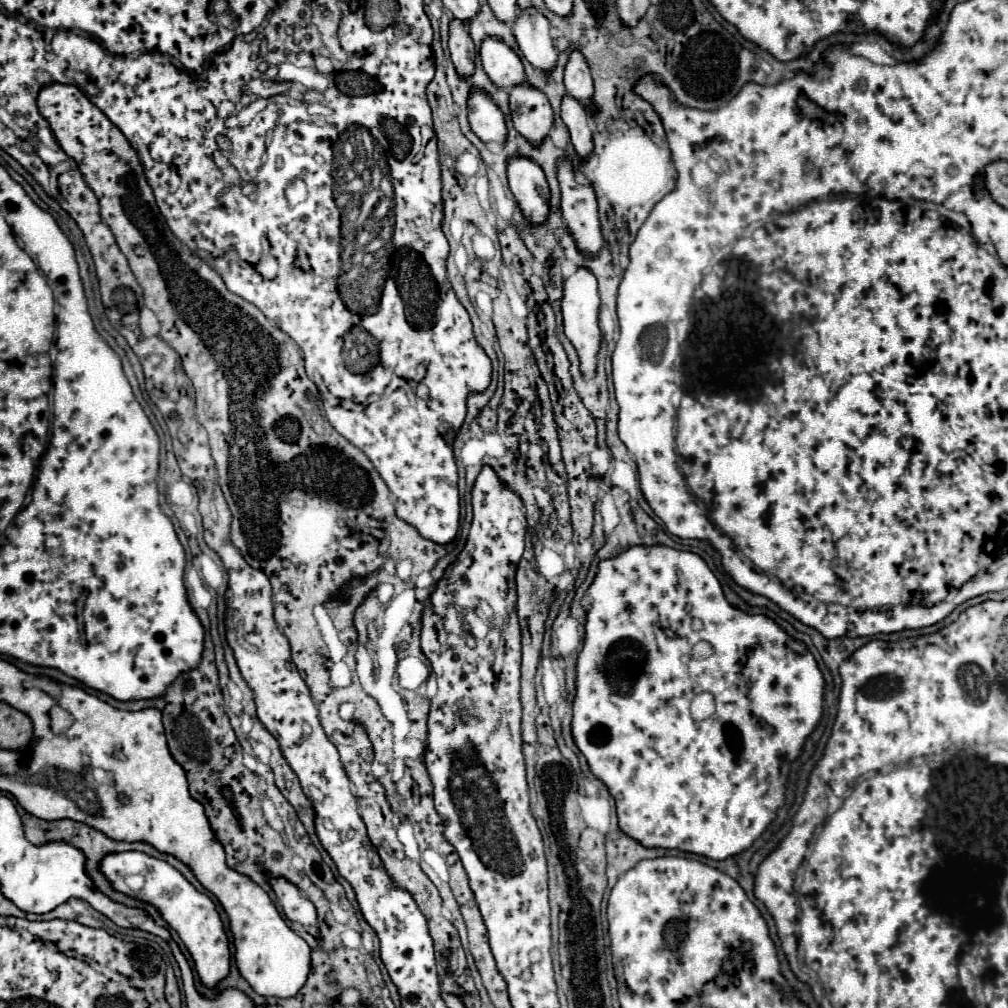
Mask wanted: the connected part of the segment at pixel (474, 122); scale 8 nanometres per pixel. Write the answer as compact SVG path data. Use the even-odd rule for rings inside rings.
M471 92L469 124L471 124L471 130L477 134L477 138L485 144L489 142L505 144L507 140L507 128L505 128L505 118L501 110L483 92Z

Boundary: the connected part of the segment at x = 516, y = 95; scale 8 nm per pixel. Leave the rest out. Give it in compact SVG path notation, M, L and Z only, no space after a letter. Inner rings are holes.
M527 84L515 86L509 92L511 98L511 116L515 130L533 146L539 146L547 138L553 126L553 112L549 100L539 90L529 88Z

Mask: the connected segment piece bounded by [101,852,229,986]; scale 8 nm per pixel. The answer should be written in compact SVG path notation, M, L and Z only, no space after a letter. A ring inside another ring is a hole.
M125 852L125 854L109 854L109 858L103 858L101 870L109 878L115 890L157 906L161 916L167 920L171 928L177 930L179 938L191 952L195 970L205 986L215 986L219 980L223 980L229 974L229 940L213 900L197 892L171 864L157 858L149 858L147 854L141 852ZM135 874L141 874L145 880L143 888L137 892L131 890L125 882L127 876L135 876Z

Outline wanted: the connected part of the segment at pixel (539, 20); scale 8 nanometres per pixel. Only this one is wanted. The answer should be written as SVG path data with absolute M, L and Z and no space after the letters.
M533 8L523 10L517 18L517 26L513 26L513 36L525 60L539 72L553 72L557 64L557 52L549 30L549 20Z

